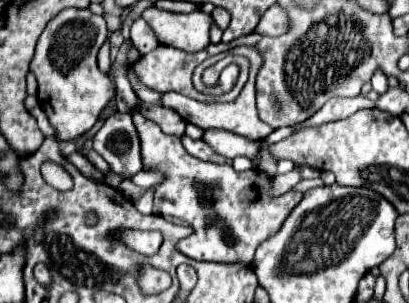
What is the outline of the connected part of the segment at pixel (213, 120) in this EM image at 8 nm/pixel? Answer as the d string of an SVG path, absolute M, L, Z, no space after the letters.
M235 47L231 53L233 55L243 55L251 63L249 81L245 83L243 91L239 93L239 97L235 101L229 101L229 103L203 103L203 101L197 101L197 99L187 97L187 95L181 95L177 91L167 91L167 93L161 93L161 105L177 111L187 123L193 123L193 125L197 125L201 129L213 129L213 127L215 129L227 129L227 131L233 131L233 133L243 135L247 139L259 141L259 139L267 137L273 131L267 123L263 123L259 119L257 109L255 109L255 75L257 75L257 67L261 67L261 55L257 55L257 49L255 47Z

